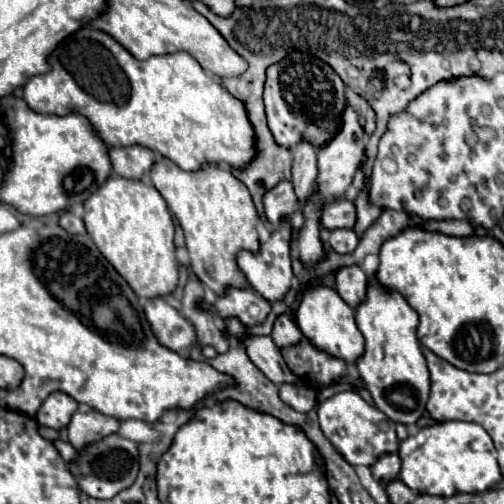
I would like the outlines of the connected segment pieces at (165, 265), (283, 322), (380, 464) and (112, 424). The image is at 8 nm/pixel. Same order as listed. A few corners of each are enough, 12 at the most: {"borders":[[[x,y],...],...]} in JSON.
{"borders":[[[110,175],[84,201],[98,251],[138,297],[178,285],[160,191]],[[290,315],[274,323],[272,339],[278,347],[300,343],[302,333]],[[382,455],[372,477],[386,487],[400,473],[400,457]],[[76,411],[68,423],[74,449],[118,431],[118,419]]]}

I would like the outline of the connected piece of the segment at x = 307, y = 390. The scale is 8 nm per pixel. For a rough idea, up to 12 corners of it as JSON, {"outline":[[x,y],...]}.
{"outline":[[284,383],[280,399],[306,413],[316,407],[316,389]]}

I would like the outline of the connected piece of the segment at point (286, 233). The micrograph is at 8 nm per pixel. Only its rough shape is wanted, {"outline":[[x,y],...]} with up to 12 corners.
{"outline":[[292,221],[256,253],[238,251],[248,283],[270,303],[292,285]]}

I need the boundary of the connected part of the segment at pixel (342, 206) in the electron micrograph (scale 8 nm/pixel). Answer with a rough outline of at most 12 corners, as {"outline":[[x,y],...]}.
{"outline":[[348,199],[328,203],[322,213],[326,229],[356,223],[356,207]]}

